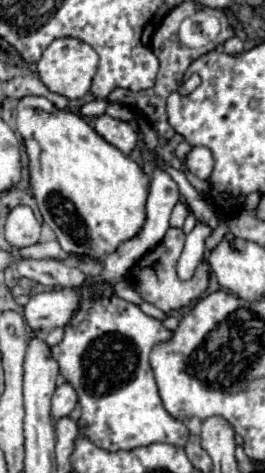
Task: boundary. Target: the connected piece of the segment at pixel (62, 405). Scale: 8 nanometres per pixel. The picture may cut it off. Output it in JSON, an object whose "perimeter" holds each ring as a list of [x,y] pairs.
{"perimeter":[[[64,382],[62,386],[56,388],[54,396],[52,396],[52,416],[60,418],[60,416],[68,416],[78,404],[78,394],[72,388],[70,382]]]}

